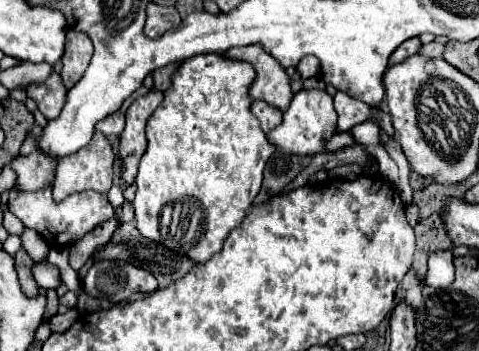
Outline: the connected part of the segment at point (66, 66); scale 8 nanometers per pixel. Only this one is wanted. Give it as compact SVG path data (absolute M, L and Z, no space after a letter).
M78 32L66 34L66 48L62 56L62 82L66 88L72 88L84 74L84 70L90 64L90 56L94 52L94 46L90 44L88 36L82 36Z

